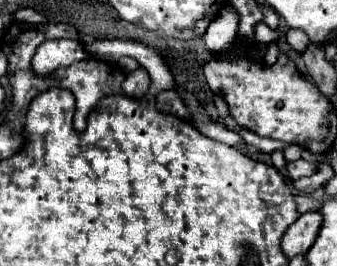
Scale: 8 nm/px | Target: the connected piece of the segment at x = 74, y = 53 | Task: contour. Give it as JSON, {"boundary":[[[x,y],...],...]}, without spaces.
{"boundary":[[[48,39],[37,49],[31,65],[37,75],[53,73],[60,67],[73,65],[85,57],[83,45],[75,39]]]}

